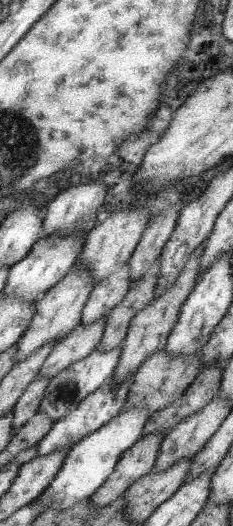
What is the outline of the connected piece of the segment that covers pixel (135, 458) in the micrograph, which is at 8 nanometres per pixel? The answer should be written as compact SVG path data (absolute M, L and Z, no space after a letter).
M154 431L131 446L121 457L105 485L91 496L95 507L103 507L125 495L130 485L154 468L165 431Z

